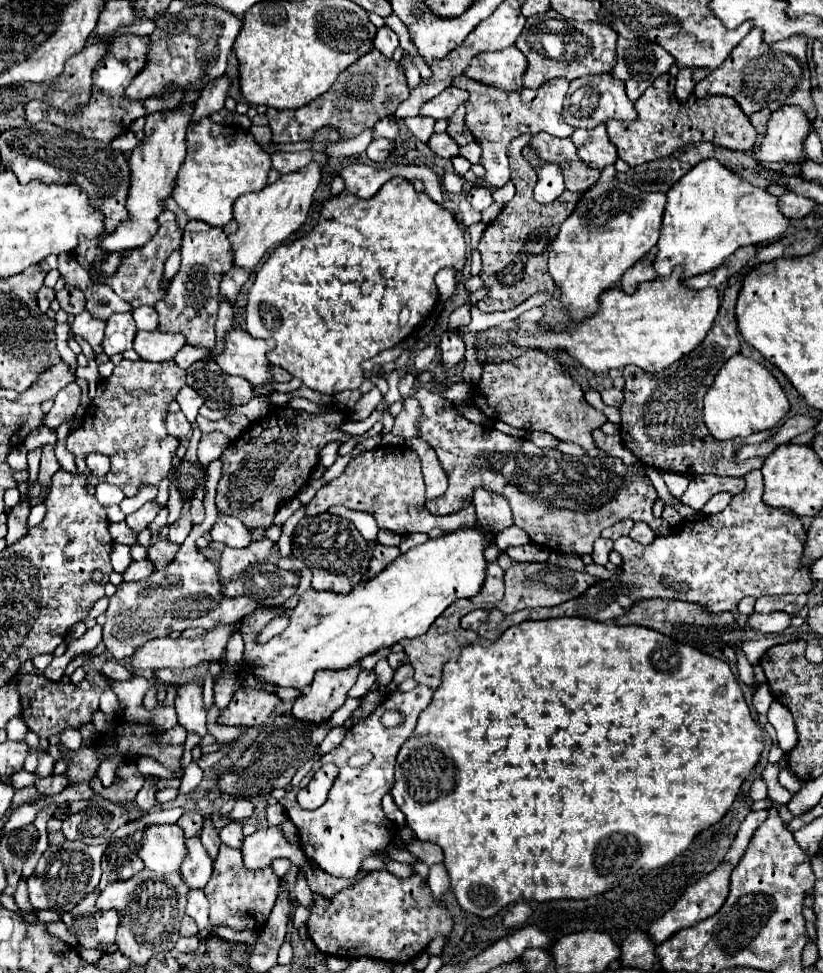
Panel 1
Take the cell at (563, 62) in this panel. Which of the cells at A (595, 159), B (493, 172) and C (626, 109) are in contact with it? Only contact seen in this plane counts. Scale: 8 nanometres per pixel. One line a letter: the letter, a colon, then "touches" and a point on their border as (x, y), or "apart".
A: apart
B: touches (558, 78)
C: touches (590, 75)

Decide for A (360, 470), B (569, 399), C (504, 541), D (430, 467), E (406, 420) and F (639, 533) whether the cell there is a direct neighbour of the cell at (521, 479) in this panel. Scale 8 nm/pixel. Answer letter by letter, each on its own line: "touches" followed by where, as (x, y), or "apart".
A: touches (443, 514)
B: touches (597, 457)
C: touches (523, 531)
D: touches (440, 464)
E: touches (421, 413)
F: touches (647, 525)

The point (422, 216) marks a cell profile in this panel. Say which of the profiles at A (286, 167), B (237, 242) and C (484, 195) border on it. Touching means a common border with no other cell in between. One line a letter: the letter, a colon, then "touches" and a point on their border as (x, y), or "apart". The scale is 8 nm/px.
A: apart
B: touches (268, 254)
C: apart

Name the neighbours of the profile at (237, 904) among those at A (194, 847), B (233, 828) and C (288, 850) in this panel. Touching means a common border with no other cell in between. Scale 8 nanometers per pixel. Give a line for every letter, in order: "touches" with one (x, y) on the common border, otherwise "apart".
A: touches (211, 873)
B: touches (231, 846)
C: touches (250, 867)

